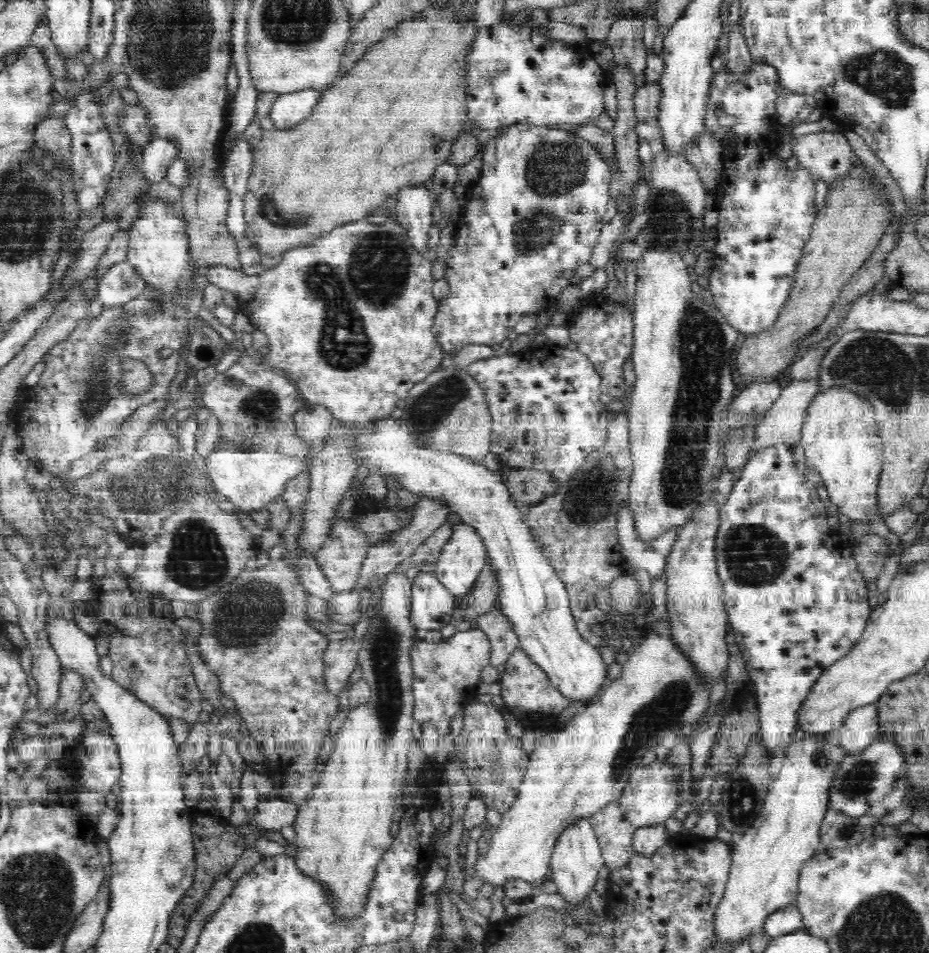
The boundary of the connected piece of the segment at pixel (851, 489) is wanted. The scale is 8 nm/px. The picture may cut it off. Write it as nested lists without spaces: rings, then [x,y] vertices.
[[[846,385],[820,389],[806,410],[799,444],[805,450],[808,465],[821,476],[830,503],[834,503],[840,515],[866,524],[883,518],[876,497],[884,455],[876,414],[866,397]]]

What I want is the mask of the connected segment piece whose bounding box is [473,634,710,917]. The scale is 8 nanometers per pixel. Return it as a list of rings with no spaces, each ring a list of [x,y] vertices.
[[[650,634],[650,636],[646,636],[646,640],[638,646],[638,650],[636,650],[632,656],[628,655],[626,664],[624,664],[624,670],[621,671],[622,676],[620,676],[620,680],[616,680],[610,688],[604,687],[604,694],[601,694],[601,696],[598,696],[596,700],[592,701],[592,706],[586,704],[586,710],[584,710],[584,712],[580,710],[580,714],[576,714],[574,718],[568,720],[564,727],[542,737],[538,742],[538,746],[536,746],[536,750],[533,750],[532,756],[529,757],[526,776],[524,776],[523,781],[517,790],[518,796],[516,802],[514,802],[513,806],[501,816],[501,822],[493,832],[489,849],[486,850],[484,854],[480,854],[477,861],[474,863],[473,875],[476,876],[476,878],[480,878],[482,884],[484,884],[484,889],[481,890],[481,894],[478,896],[477,901],[474,902],[474,908],[476,908],[478,914],[489,917],[492,912],[492,903],[486,899],[487,896],[486,894],[482,894],[482,891],[492,891],[496,886],[504,887],[504,884],[510,882],[512,878],[513,880],[518,880],[519,878],[520,880],[529,883],[538,882],[538,880],[544,882],[546,880],[546,874],[548,874],[548,870],[550,870],[549,862],[555,844],[564,830],[572,826],[572,824],[580,822],[580,820],[590,818],[590,816],[595,812],[601,811],[604,807],[608,806],[608,804],[618,800],[622,794],[623,788],[626,786],[626,783],[630,778],[630,775],[632,775],[636,770],[636,766],[640,764],[640,760],[642,760],[644,754],[646,754],[648,750],[652,750],[652,748],[654,748],[654,746],[664,738],[666,732],[674,732],[674,734],[676,734],[676,730],[680,730],[684,724],[694,724],[694,722],[704,714],[704,710],[708,708],[708,702],[710,702],[710,700],[708,700],[710,690],[700,682],[695,666],[689,661],[689,658],[686,658],[686,656],[677,649],[673,640],[666,638],[666,636],[658,636],[658,634]]]

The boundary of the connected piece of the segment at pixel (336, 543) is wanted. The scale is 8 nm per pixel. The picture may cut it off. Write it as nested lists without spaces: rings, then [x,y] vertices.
[[[336,520],[315,560],[334,594],[354,591],[363,561],[368,557],[368,541],[352,531],[345,520]]]

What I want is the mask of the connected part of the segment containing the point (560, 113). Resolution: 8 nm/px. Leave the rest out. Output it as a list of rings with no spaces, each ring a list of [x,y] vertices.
[[[494,24],[478,31],[468,56],[469,81],[468,107],[472,124],[479,130],[493,131],[502,124],[587,125],[604,114],[604,88],[609,77],[601,70],[598,61],[578,54],[574,46],[568,48],[561,41],[546,38],[527,27],[513,24]]]

